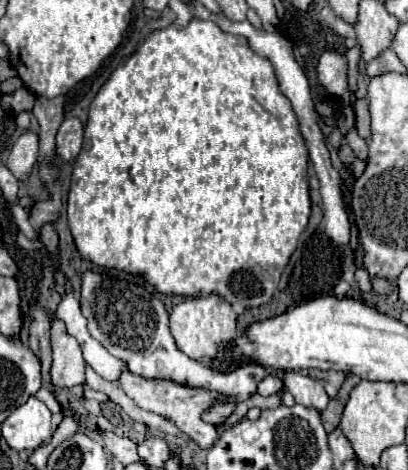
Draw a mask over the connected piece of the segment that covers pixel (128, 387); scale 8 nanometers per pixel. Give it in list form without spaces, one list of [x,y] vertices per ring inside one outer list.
[[[129,371],[121,373],[121,381],[119,381],[121,389],[135,401],[135,405],[139,405],[145,411],[153,411],[157,415],[169,417],[183,433],[187,433],[199,447],[209,449],[218,439],[217,428],[201,419],[205,409],[217,405],[217,403],[225,403],[227,397],[223,393],[213,393],[209,389],[193,389],[189,385],[177,385],[175,381],[169,379],[145,379],[139,375],[133,375]]]

